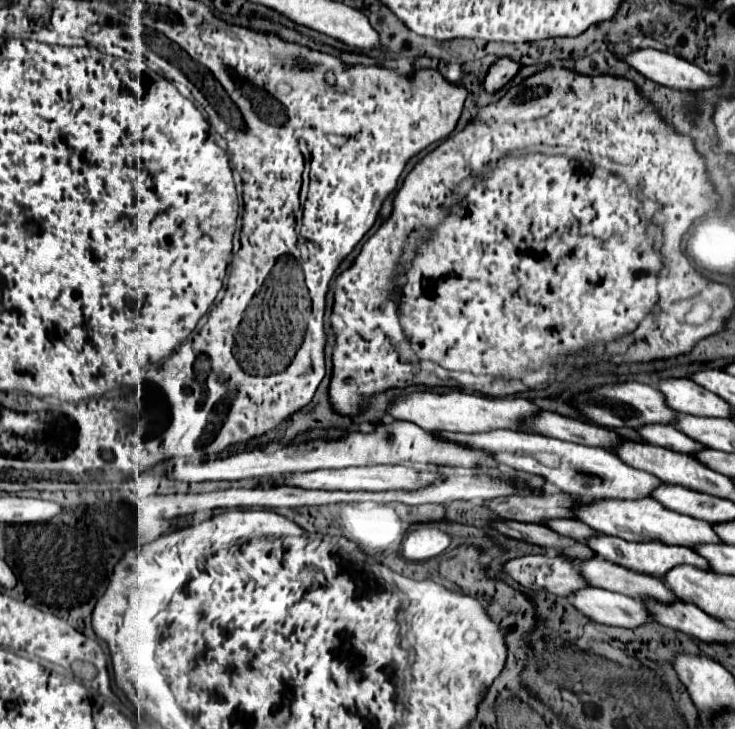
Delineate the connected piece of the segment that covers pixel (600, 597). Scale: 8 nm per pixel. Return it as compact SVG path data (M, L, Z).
M599 587L577 591L573 595L573 605L589 619L603 625L635 629L651 621L651 613L641 601Z

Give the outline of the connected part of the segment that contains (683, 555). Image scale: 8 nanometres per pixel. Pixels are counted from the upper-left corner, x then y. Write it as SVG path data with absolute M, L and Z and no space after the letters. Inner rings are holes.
M599 535L587 541L587 545L601 557L605 557L607 561L613 561L615 565L621 565L625 569L637 571L637 573L645 573L645 575L657 575L663 577L667 571L671 571L677 565L693 565L697 569L711 569L709 563L705 561L705 557L701 557L699 553L695 553L689 547L671 547L665 543L653 543L653 541L643 541L643 543L631 543L619 537L609 537L609 535Z

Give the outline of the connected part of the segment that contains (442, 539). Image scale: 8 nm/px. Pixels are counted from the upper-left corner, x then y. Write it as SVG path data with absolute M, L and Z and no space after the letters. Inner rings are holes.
M423 525L411 531L403 541L403 557L423 561L441 555L451 543L451 537L437 529L437 525Z

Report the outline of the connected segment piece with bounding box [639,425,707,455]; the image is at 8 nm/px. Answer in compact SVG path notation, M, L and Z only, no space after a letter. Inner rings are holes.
M645 425L639 429L639 433L647 443L659 445L659 447L665 447L665 449L671 449L677 453L697 455L703 449L707 449L699 441L693 441L689 435L673 429L671 425Z

